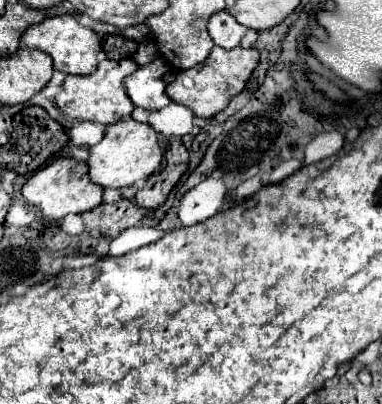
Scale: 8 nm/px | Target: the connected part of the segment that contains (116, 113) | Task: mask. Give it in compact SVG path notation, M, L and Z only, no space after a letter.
M103 59L99 61L99 67L91 75L67 75L65 81L61 83L61 93L57 93L55 103L61 109L61 113L73 117L73 119L85 119L85 121L95 121L103 125L111 125L115 121L131 117L133 105L129 103L129 97L123 87L123 79L131 75L137 69L137 63L133 59Z

